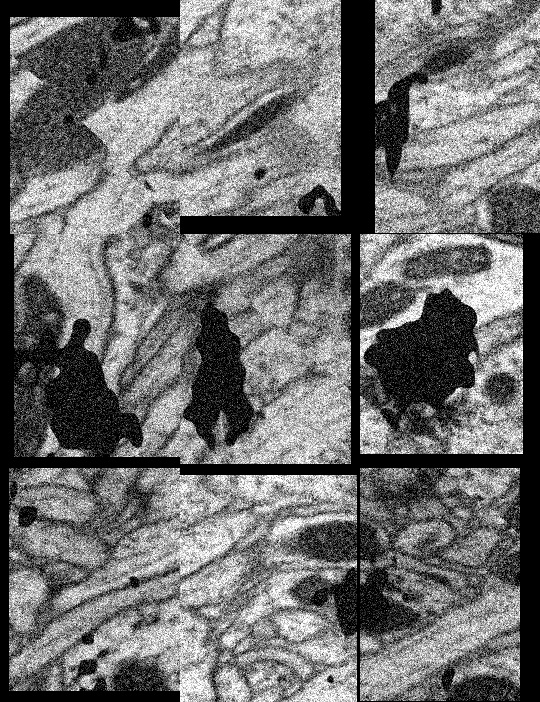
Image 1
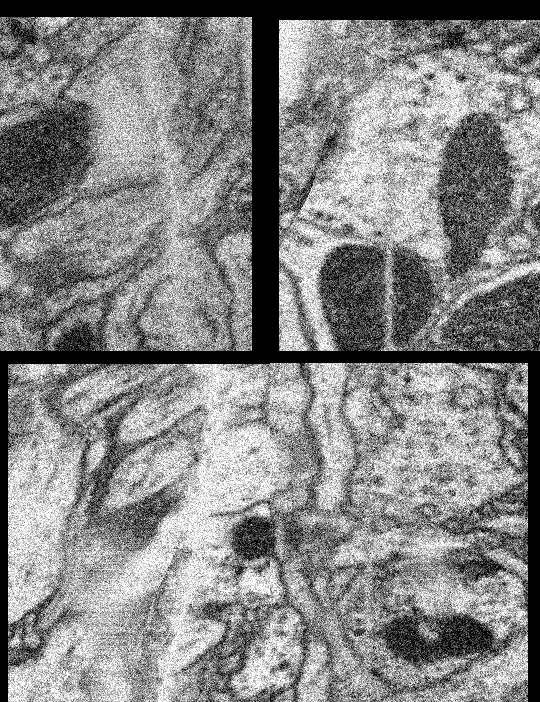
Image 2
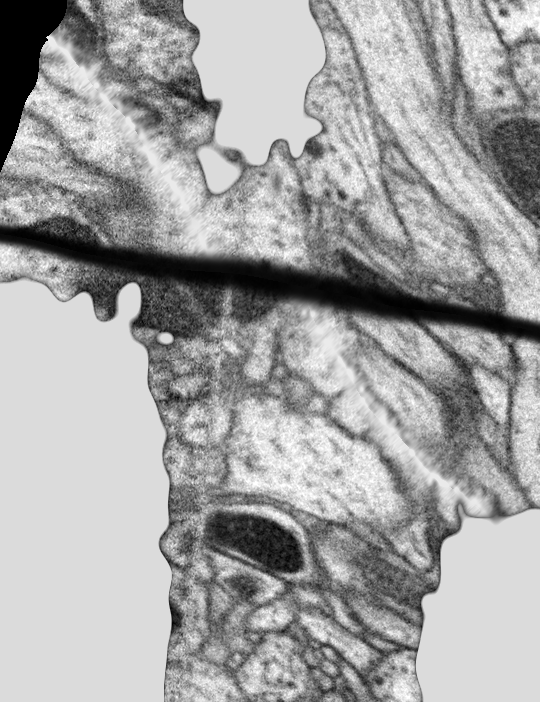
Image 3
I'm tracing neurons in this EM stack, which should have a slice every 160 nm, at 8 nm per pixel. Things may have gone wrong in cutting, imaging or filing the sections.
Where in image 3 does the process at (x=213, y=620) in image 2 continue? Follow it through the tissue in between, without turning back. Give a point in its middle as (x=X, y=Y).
(x=322, y=630)

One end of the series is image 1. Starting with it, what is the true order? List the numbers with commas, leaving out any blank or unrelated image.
1, 3, 2

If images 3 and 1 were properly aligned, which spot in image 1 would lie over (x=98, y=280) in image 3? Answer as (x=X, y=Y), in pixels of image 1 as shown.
(x=458, y=281)

